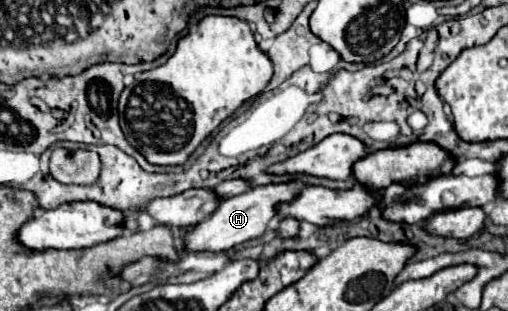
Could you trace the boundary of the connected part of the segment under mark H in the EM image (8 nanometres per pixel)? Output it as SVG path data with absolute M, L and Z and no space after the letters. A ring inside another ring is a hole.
M289 180L289 182L281 182L281 184L255 186L235 198L227 198L209 220L197 224L197 228L185 236L183 254L191 254L197 250L223 252L223 250L229 250L237 244L243 244L247 240L263 236L269 220L279 214L279 204L293 202L299 196L299 192L301 192L301 184L297 180Z

